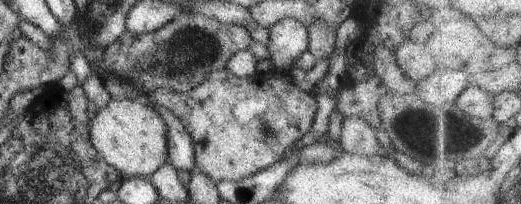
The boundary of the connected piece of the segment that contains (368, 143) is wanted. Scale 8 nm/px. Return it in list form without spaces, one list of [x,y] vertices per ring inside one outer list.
[[[359,117],[343,118],[338,143],[341,150],[359,156],[373,156],[382,151],[373,128]]]

